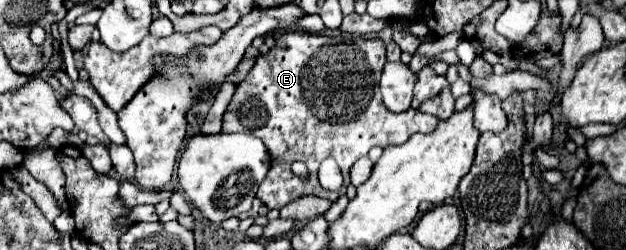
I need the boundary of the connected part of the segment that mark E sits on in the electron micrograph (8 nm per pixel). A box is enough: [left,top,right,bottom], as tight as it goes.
[222,32,440,210]

